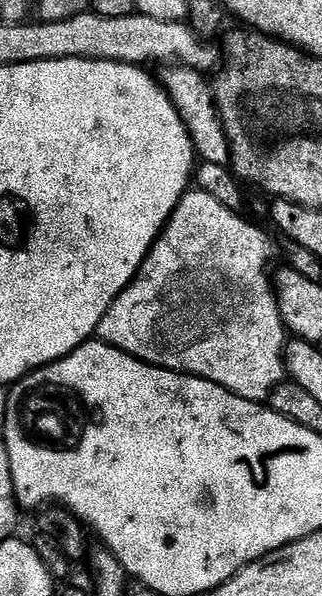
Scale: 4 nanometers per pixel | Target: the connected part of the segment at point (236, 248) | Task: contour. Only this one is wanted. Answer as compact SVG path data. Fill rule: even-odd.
M197 188L187 190L152 244L136 277L104 312L97 337L150 366L193 374L220 384L244 400L265 403L271 392L288 378L288 331L280 316L270 271L274 246L260 227L245 222L242 216L220 204L216 196L208 196L208 192Z

